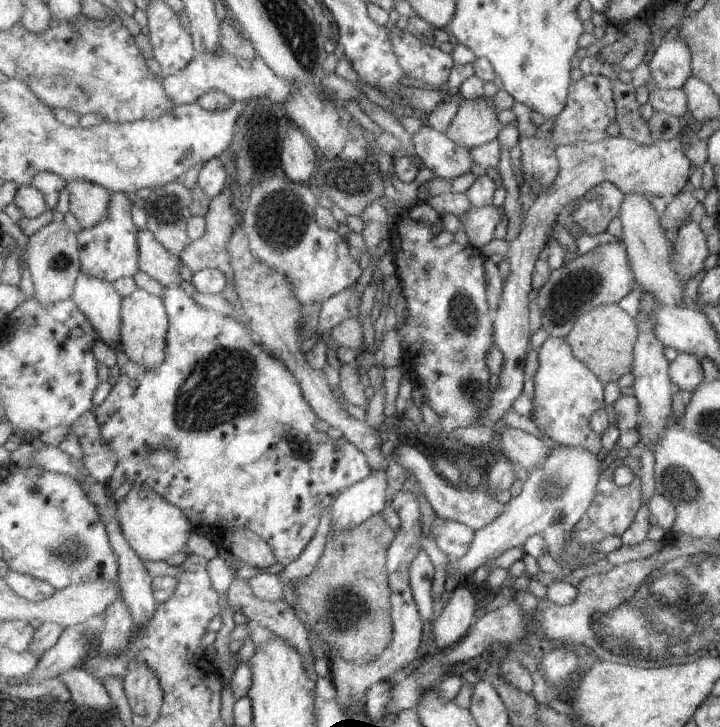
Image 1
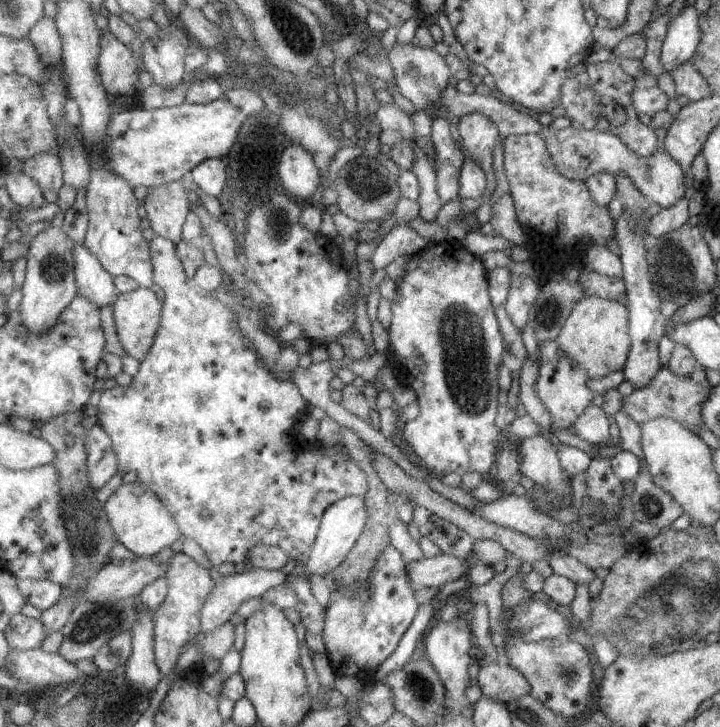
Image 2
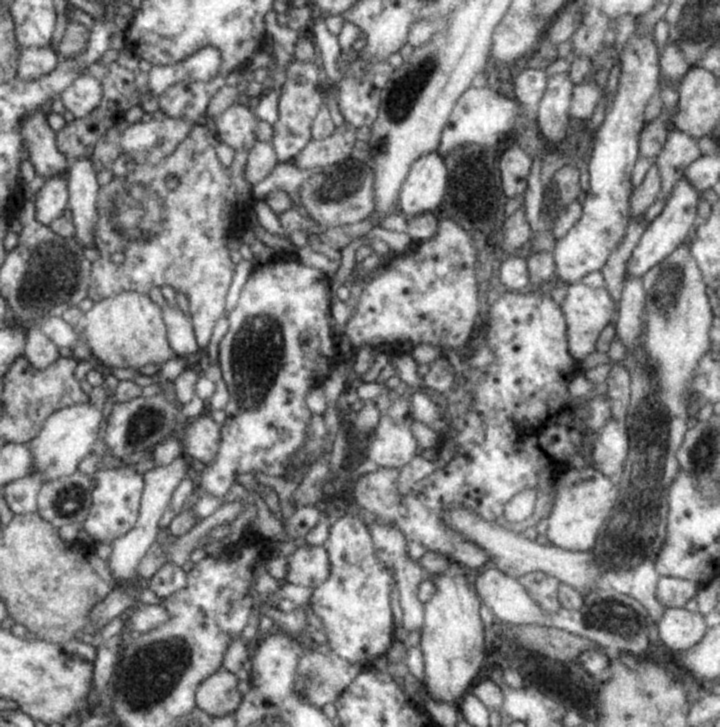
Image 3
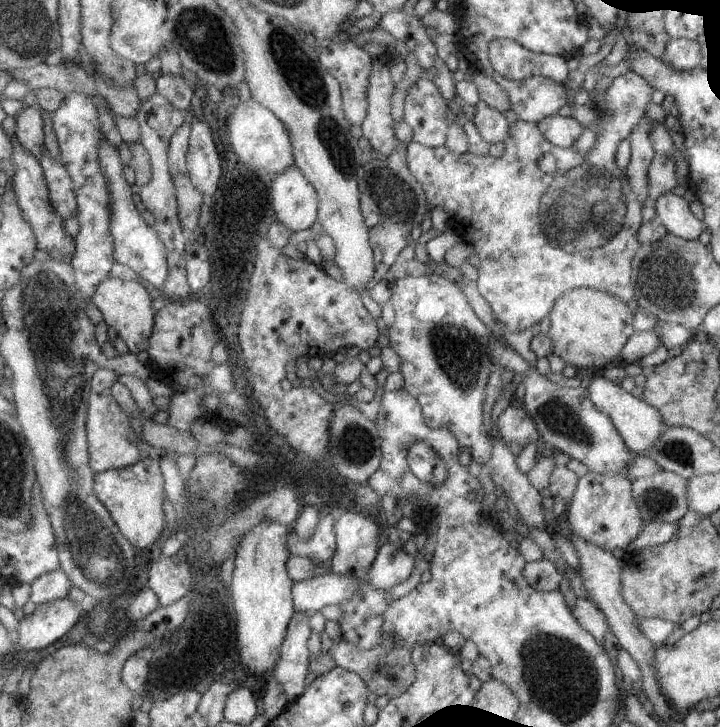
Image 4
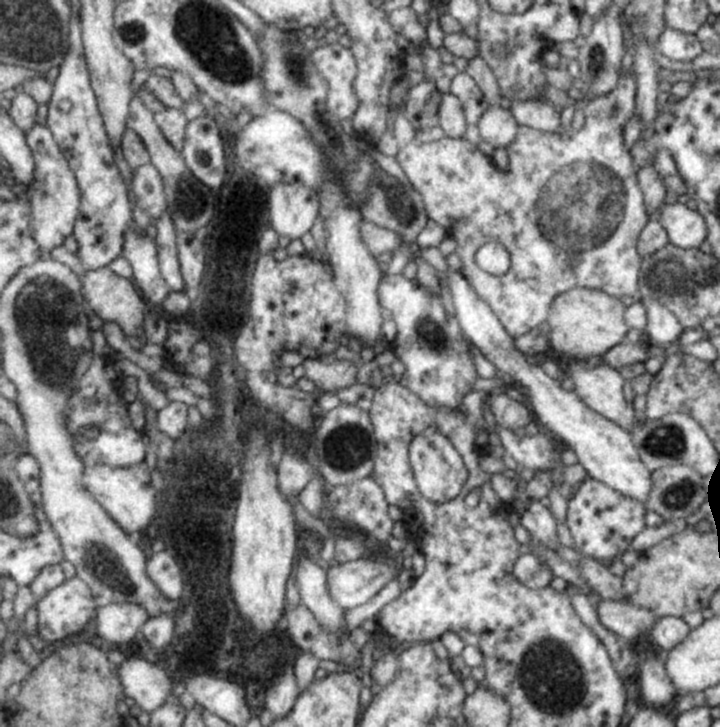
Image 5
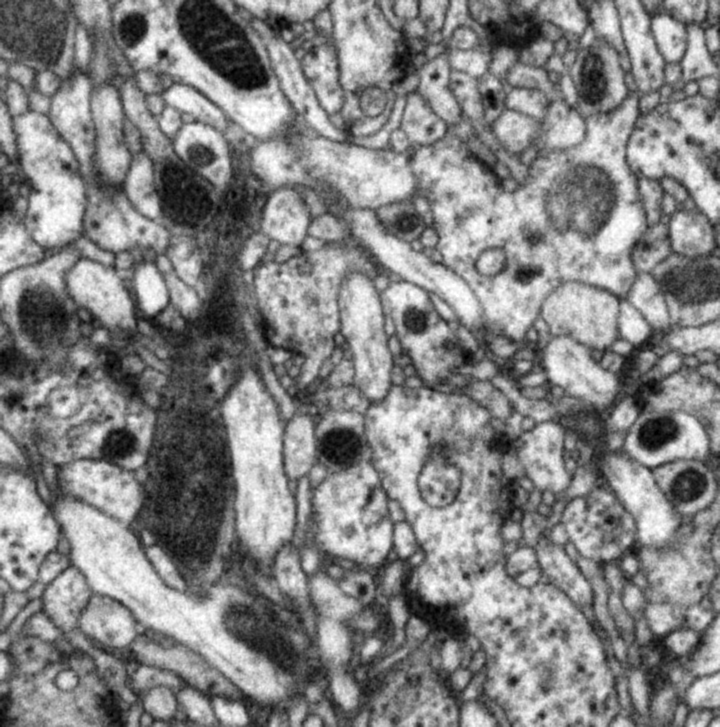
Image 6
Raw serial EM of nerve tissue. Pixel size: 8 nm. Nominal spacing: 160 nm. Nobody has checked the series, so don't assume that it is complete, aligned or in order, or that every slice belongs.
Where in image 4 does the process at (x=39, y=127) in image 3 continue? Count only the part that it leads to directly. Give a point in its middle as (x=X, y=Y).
(x=662, y=173)

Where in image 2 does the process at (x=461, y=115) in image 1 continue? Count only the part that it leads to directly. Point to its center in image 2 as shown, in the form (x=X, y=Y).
(x=478, y=135)

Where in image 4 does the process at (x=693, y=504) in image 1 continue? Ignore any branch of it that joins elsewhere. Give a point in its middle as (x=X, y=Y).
(x=639, y=424)

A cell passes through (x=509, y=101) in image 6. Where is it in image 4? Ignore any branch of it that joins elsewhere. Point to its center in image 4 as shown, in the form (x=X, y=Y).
(x=562, y=132)

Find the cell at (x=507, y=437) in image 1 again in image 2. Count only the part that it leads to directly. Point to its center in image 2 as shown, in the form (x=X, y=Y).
(x=539, y=464)

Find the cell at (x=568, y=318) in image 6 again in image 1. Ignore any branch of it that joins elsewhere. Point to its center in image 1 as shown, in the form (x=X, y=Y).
(x=604, y=338)

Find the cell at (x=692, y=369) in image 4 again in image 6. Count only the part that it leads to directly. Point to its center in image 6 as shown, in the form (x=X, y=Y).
(x=685, y=390)

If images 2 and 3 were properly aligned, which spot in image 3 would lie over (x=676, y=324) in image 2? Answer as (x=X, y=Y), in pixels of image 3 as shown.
(x=43, y=324)

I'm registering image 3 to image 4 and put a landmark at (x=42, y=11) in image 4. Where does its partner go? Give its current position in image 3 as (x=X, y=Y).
(x=677, y=11)

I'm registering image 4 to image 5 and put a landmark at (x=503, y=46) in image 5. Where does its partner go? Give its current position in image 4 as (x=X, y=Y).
(x=503, y=46)

